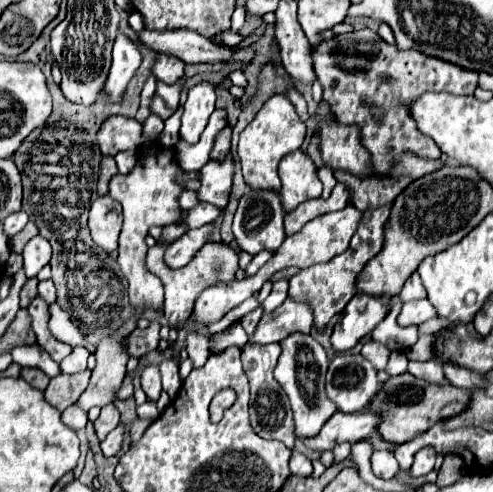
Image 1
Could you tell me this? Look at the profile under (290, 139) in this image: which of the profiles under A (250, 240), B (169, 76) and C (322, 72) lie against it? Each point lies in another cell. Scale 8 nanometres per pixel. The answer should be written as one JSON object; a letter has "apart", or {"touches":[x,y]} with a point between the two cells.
{"A":{"touches":[264,190]},"B":"apart","C":"apart"}

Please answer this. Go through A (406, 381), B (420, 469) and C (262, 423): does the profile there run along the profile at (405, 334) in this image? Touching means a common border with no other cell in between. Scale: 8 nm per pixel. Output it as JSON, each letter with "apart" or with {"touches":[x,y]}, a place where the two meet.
{"A":"apart","B":"apart","C":"apart"}

